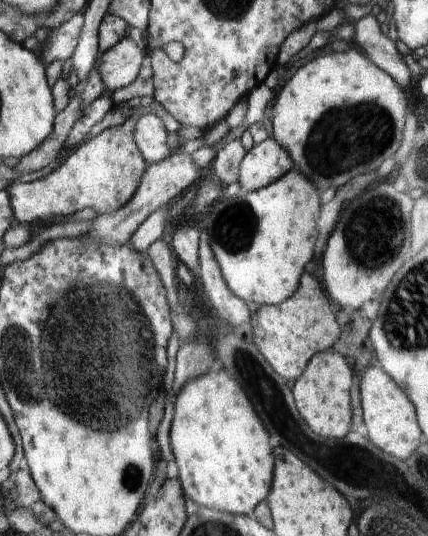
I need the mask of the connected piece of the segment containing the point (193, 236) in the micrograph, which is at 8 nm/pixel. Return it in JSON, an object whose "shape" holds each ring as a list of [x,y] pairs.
{"shape":[[[183,224],[175,229],[172,237],[172,249],[196,278],[199,271],[199,242],[199,229],[185,227]]]}

